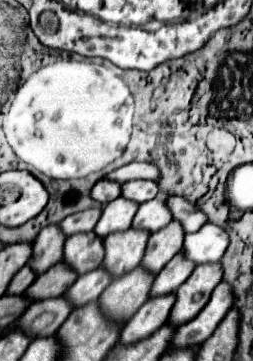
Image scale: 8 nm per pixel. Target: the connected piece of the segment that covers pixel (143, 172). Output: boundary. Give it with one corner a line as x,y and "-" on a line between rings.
128,163
116,171
112,171
110,175
106,175
108,179
116,179
120,183
126,183
126,181
132,181
132,179
150,179
150,181
158,181
162,175
160,175
160,169
152,163

